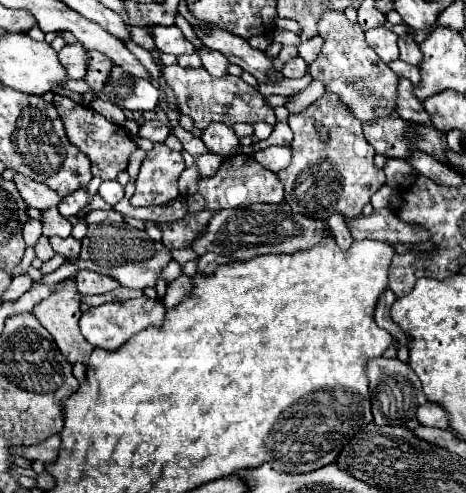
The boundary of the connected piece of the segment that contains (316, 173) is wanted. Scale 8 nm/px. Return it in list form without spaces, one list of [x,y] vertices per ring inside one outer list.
[[[323,94],[303,112],[291,114],[289,126],[295,134],[291,142],[293,162],[285,172],[277,174],[285,186],[285,202],[293,212],[315,220],[325,220],[325,216],[335,212],[359,216],[371,194],[385,184],[383,170],[373,166],[375,150],[365,140],[361,122],[355,120],[337,96]]]

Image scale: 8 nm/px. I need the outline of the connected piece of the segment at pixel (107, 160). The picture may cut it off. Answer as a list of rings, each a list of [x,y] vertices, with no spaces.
[[[57,94],[55,96],[55,108],[59,112],[61,122],[65,124],[67,138],[73,146],[77,146],[89,160],[91,160],[91,172],[93,176],[99,176],[101,180],[115,180],[119,172],[127,168],[129,156],[137,150],[137,144],[131,140],[127,130],[119,124],[109,122],[105,116],[97,114],[91,108],[85,108],[81,104],[75,104],[71,98]]]

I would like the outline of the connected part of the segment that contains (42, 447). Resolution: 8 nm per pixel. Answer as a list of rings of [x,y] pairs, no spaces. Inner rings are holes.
[[[56,434],[38,445],[24,447],[19,454],[30,461],[41,461],[48,464],[57,459],[60,445],[60,434]]]

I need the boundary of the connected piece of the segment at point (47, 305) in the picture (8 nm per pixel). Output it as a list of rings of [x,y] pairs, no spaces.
[[[65,280],[61,288],[53,292],[53,296],[33,308],[37,320],[47,328],[57,348],[71,364],[75,364],[77,360],[89,360],[91,350],[95,348],[79,332],[79,304],[81,294],[75,288],[75,280]]]

